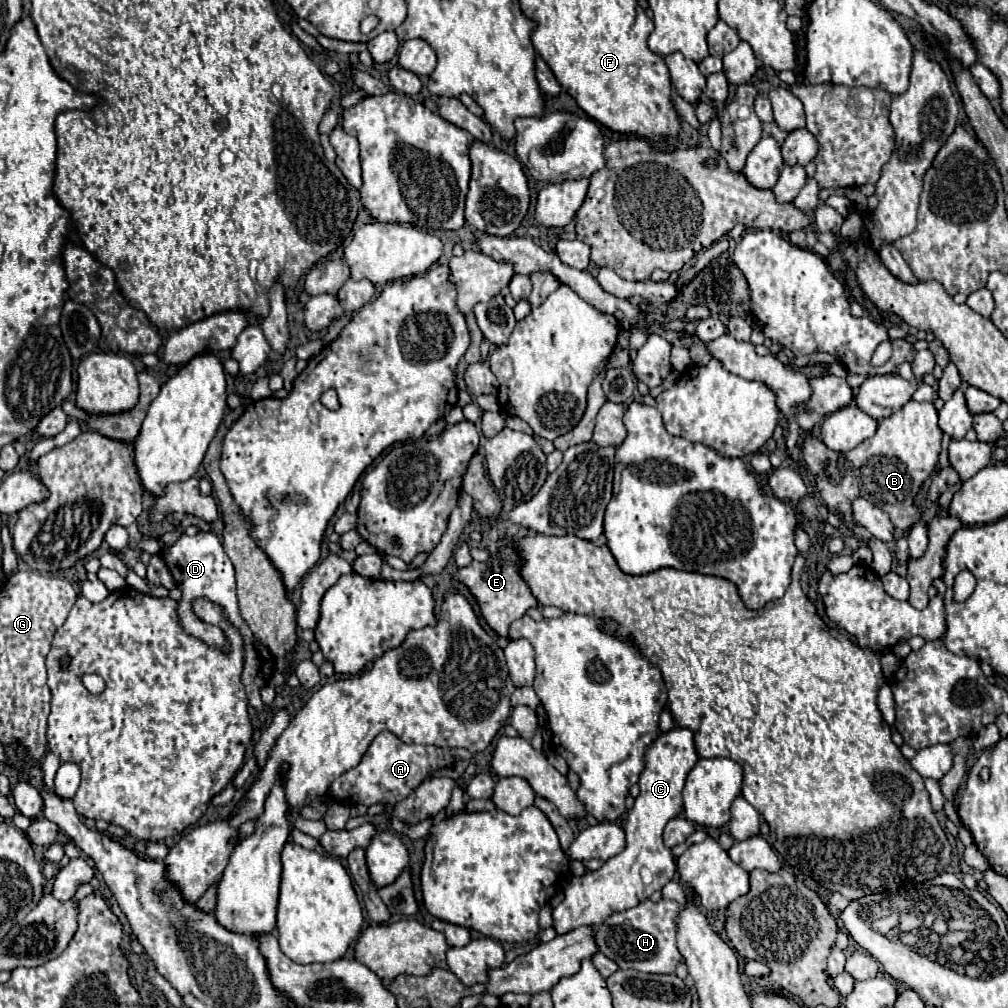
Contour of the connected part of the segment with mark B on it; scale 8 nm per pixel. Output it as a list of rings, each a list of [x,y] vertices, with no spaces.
[[[910,400],[900,412],[884,418],[872,436],[858,448],[848,452],[834,452],[816,436],[808,436],[802,446],[802,456],[808,470],[818,478],[818,490],[828,508],[840,512],[844,522],[860,538],[860,526],[850,516],[850,504],[854,498],[866,498],[880,506],[892,520],[898,532],[908,532],[914,522],[920,520],[922,512],[916,512],[914,498],[922,484],[934,474],[940,456],[942,430],[938,426],[938,412],[932,402]]]

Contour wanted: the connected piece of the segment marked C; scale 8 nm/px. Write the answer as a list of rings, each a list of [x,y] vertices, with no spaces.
[[[674,728],[666,734],[660,734],[654,744],[648,748],[646,752],[646,768],[640,774],[640,794],[634,802],[634,808],[628,812],[626,824],[624,824],[624,832],[626,832],[626,848],[612,856],[610,860],[604,862],[604,866],[600,870],[594,872],[586,872],[580,878],[572,878],[568,882],[568,886],[564,888],[564,900],[552,910],[552,918],[554,918],[554,930],[556,934],[568,934],[572,932],[572,928],[580,928],[580,926],[596,926],[602,924],[608,916],[612,916],[612,912],[624,912],[624,908],[632,908],[636,904],[640,904],[640,900],[646,900],[652,896],[652,892],[662,890],[662,886],[666,886],[674,874],[676,874],[676,860],[672,856],[672,852],[664,846],[664,826],[666,822],[670,822],[672,818],[682,814],[682,790],[684,790],[684,782],[688,772],[696,766],[698,762],[698,754],[694,748],[694,738],[692,732],[686,728]]]

